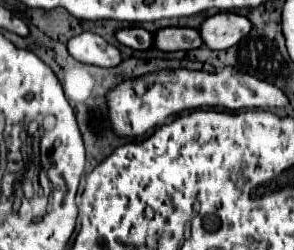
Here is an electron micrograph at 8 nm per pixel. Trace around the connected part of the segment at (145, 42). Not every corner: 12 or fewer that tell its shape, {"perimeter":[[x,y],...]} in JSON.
{"perimeter":[[141,27],[115,31],[115,39],[131,49],[149,49],[153,35]]}

